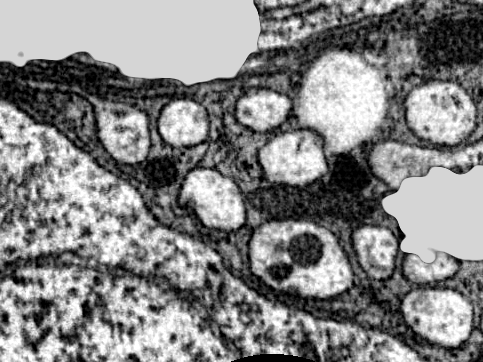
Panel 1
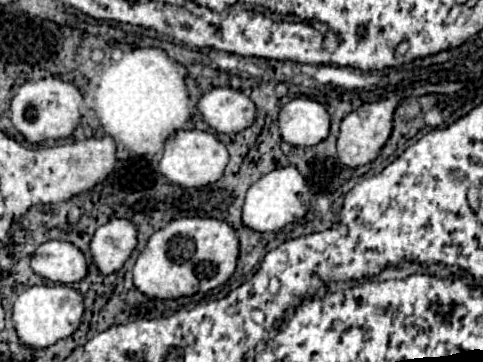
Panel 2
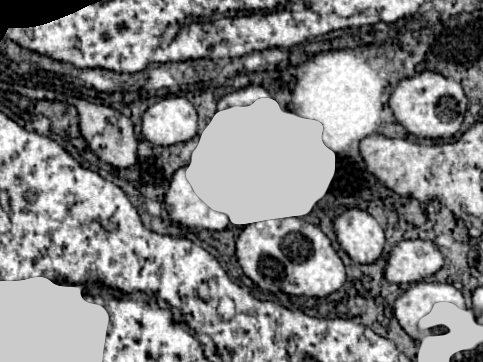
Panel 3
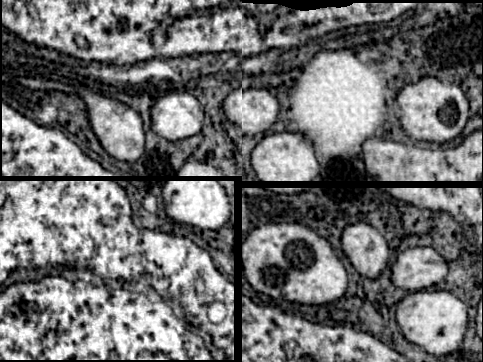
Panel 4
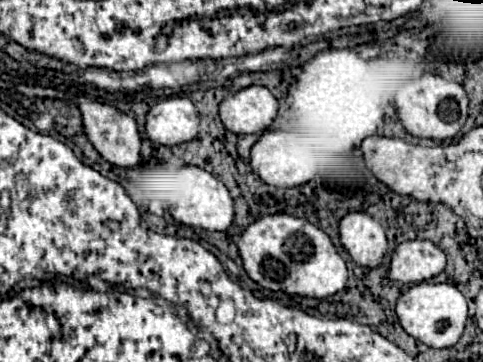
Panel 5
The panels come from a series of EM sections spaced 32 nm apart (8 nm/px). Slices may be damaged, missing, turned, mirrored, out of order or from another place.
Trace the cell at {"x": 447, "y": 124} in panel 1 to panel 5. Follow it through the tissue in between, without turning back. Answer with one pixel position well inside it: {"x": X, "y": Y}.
{"x": 426, "y": 107}

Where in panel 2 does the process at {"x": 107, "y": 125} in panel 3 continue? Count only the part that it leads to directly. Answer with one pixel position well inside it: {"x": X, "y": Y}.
{"x": 362, "y": 134}

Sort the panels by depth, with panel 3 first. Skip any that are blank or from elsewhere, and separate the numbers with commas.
3, 5, 4, 2, 1

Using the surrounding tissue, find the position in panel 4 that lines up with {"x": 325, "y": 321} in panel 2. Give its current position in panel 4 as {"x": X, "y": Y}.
{"x": 149, "y": 319}

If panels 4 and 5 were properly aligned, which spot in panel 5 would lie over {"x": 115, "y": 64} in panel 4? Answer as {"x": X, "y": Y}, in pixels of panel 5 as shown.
{"x": 113, "y": 70}

